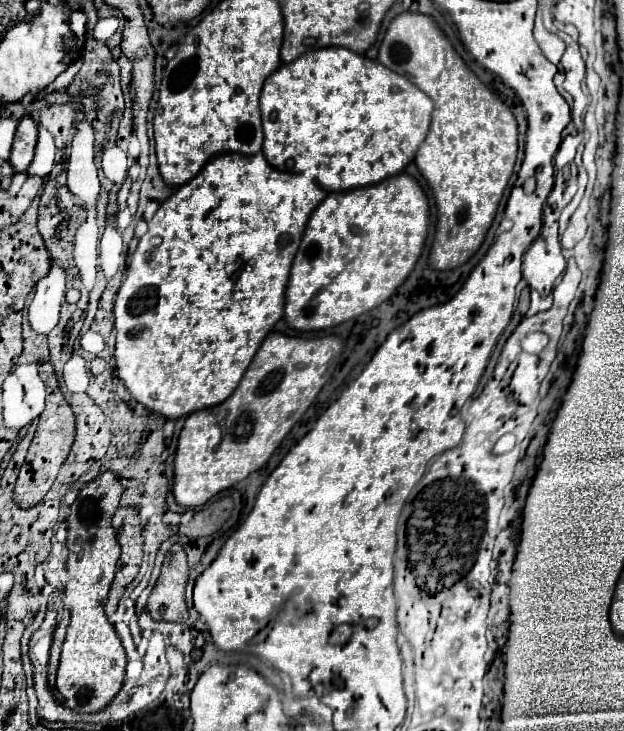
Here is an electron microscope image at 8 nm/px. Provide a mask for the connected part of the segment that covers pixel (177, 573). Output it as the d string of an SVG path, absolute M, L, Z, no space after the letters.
M172 545L164 563L160 577L148 597L148 613L156 621L182 623L188 619L188 609L184 601L184 587L188 581L188 563L182 545Z

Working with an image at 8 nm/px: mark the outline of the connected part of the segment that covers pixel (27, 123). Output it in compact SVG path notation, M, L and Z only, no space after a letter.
M24 115L18 123L14 145L12 145L12 155L10 155L10 161L12 161L12 167L16 173L28 169L28 165L34 157L36 139L38 139L38 125L30 115Z

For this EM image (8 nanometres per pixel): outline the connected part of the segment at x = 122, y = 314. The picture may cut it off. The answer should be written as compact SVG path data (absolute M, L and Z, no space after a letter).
M220 153L212 157L204 169L186 185L178 187L176 193L172 193L160 209L154 213L154 217L148 221L148 230L140 238L140 243L132 255L132 263L126 271L126 279L118 291L116 303L114 303L114 315L116 315L116 369L118 377L124 381L128 393L144 407L150 407L152 411L168 417L178 419L182 415L194 413L198 409L214 407L222 403L232 391L238 387L244 371L248 369L252 357L256 355L258 347L262 345L264 337L272 331L276 321L284 315L284 301L286 301L286 283L290 277L290 265L294 261L294 255L298 251L304 227L308 223L310 213L314 207L326 197L328 193L318 185L318 181L312 181L310 175L300 173L284 173L280 169L272 169L268 161L264 161L262 153L256 155L240 155L240 153Z

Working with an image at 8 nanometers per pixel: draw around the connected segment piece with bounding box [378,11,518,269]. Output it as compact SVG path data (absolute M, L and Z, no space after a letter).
M402 11L400 15L396 15L396 17L390 21L390 25L388 25L386 33L384 33L384 39L382 39L382 43L380 43L378 61L380 61L382 65L386 65L388 69L392 69L392 71L396 71L396 73L408 77L408 81L412 81L418 89L422 89L422 91L432 99L432 103L434 103L434 113L432 113L430 131L428 131L428 135L426 135L426 139L420 143L418 153L416 153L416 165L418 165L420 173L424 175L424 179L428 181L428 185L432 187L432 193L434 193L434 197L436 197L436 207L438 207L436 239L434 239L432 251L430 251L430 265L432 265L432 269L454 269L454 267L460 267L462 263L466 263L466 261L474 255L474 251L476 251L476 249L480 247L480 243L484 241L484 235L486 235L486 231L488 231L488 227L490 227L490 223L492 223L492 219L494 219L494 215L496 215L496 209L498 209L498 203L500 203L500 199L502 199L502 193L504 193L504 189L506 189L506 185L508 185L508 179L510 179L510 175L512 175L512 169L514 169L514 163L516 163L516 153L518 153L518 123L516 123L516 117L514 117L514 113L510 111L510 107L508 107L490 87L486 87L486 85L468 69L468 65L466 65L464 59L456 53L456 49L454 49L454 45L450 43L450 39L444 35L444 31L440 29L440 25L438 25L430 15L422 15L422 13L414 13L414 11Z

